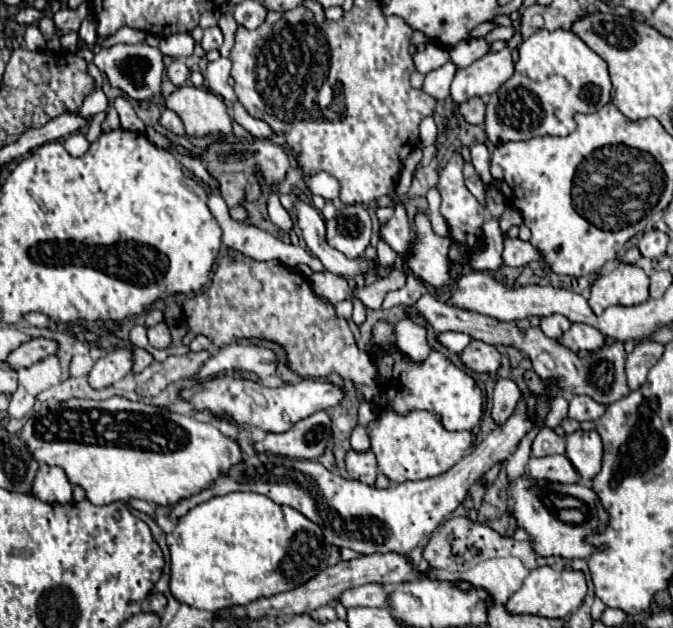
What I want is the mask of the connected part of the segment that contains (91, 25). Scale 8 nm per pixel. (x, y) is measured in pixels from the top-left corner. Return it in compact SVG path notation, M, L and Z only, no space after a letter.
M92 16L82 22L78 33L87 43L96 42L96 23Z

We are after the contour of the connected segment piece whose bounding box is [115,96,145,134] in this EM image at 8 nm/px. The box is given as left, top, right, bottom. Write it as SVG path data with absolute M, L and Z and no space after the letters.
M119 96L119 98L115 100L115 110L117 110L117 114L119 114L119 118L121 118L121 126L123 126L125 130L145 134L145 124L141 122L141 118L137 118L137 114L135 114L135 110L133 110L133 106L131 106L131 102L129 102L127 98Z

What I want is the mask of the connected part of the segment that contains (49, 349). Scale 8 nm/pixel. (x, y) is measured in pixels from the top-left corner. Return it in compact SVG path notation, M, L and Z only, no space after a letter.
M33 338L25 344L21 344L17 350L13 350L7 358L7 364L13 368L21 366L33 366L35 362L41 362L43 358L57 354L59 344L51 338Z

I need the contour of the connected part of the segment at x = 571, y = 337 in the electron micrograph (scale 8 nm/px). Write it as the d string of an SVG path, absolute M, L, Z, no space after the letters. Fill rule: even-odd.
M573 324L571 330L561 336L561 344L573 352L593 352L605 346L605 336L589 324Z

